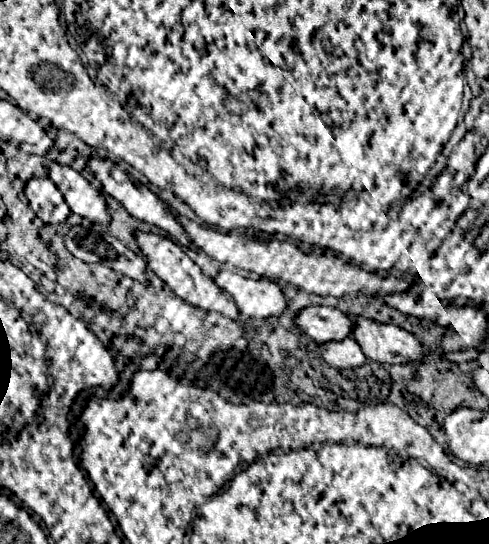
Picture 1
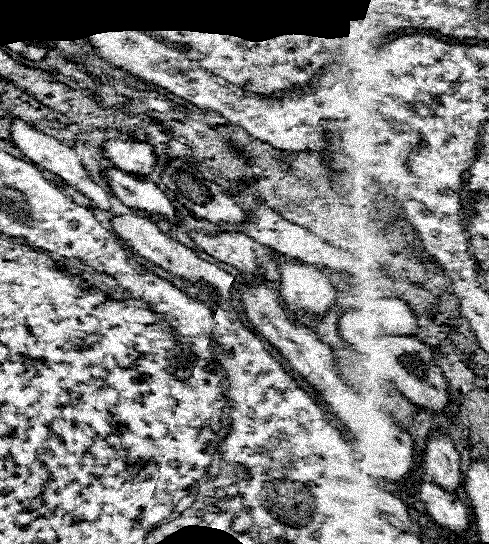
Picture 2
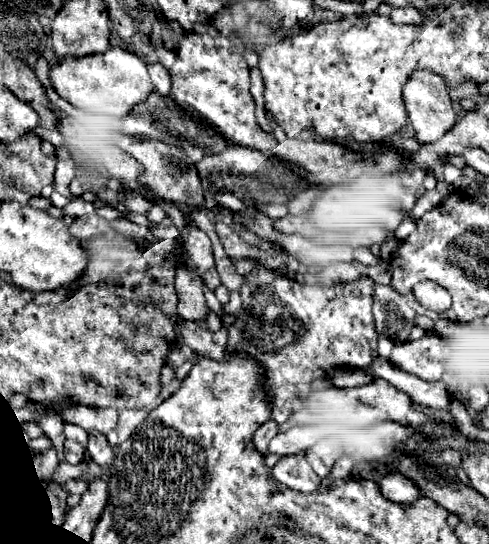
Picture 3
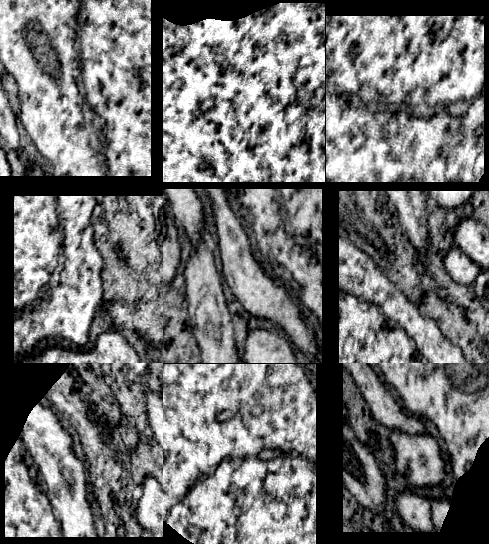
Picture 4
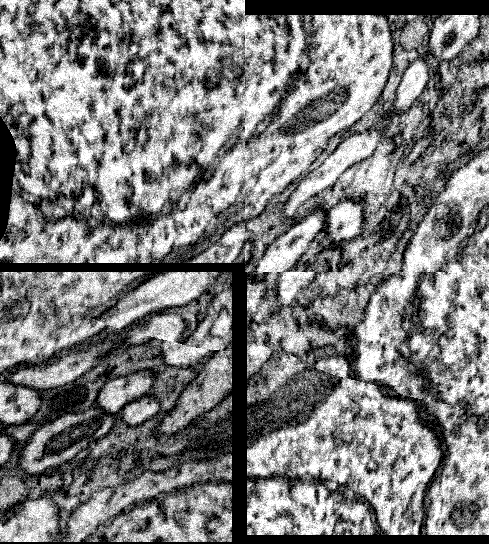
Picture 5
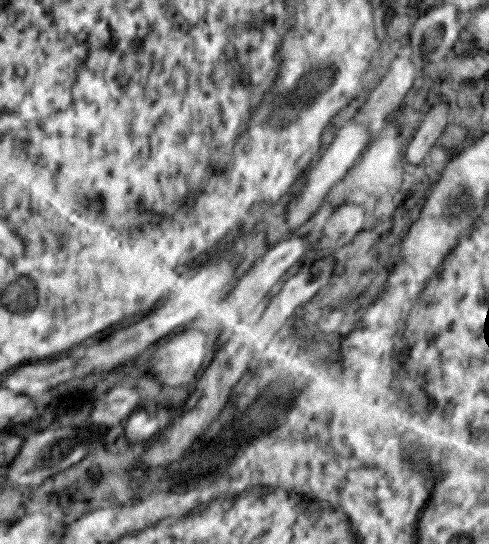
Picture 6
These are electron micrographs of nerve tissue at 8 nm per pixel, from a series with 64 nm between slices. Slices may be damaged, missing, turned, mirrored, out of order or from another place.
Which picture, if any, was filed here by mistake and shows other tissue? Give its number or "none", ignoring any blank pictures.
3

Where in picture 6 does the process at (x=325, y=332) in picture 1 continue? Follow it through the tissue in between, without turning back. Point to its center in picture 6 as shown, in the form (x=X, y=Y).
(x=117, y=404)

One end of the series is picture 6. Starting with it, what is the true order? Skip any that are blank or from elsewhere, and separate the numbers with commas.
6, 5, 4, 2, 1

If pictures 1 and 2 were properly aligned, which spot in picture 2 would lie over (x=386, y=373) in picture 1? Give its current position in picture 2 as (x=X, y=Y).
(x=427, y=341)

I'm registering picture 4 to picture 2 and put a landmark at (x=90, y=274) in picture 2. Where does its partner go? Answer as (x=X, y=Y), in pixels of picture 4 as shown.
(x=86, y=130)

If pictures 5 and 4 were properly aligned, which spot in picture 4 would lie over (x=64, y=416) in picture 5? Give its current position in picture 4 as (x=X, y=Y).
(x=374, y=465)

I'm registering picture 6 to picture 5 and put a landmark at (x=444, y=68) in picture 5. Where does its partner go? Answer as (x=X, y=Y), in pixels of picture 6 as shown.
(x=437, y=57)

